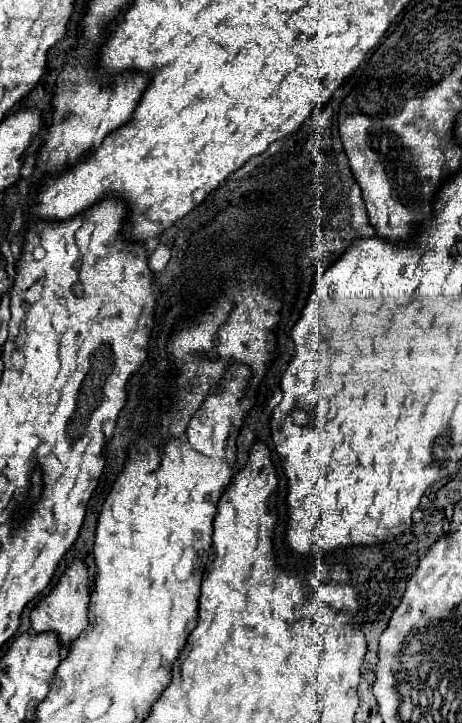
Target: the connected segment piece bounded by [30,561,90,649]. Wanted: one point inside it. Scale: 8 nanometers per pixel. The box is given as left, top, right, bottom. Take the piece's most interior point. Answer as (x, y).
(64, 610)

